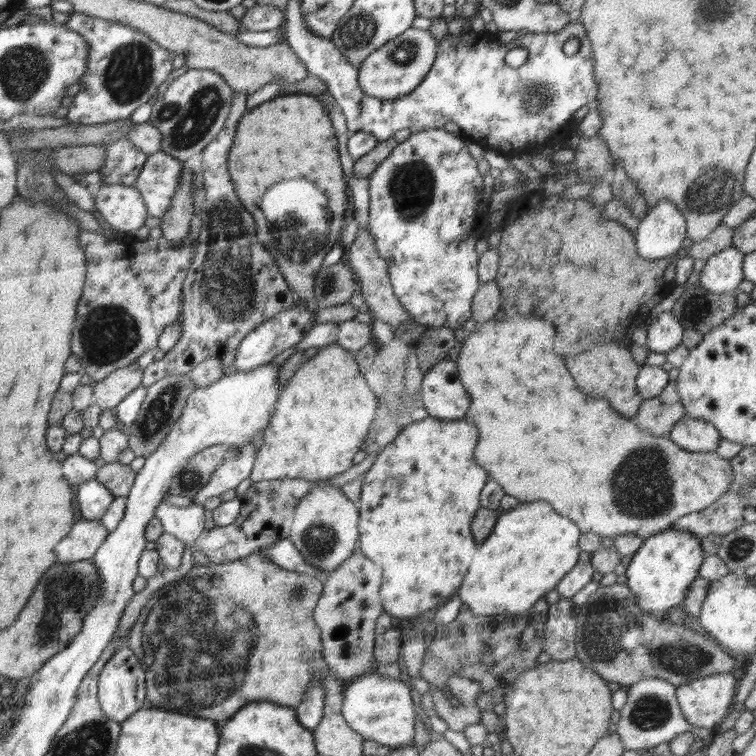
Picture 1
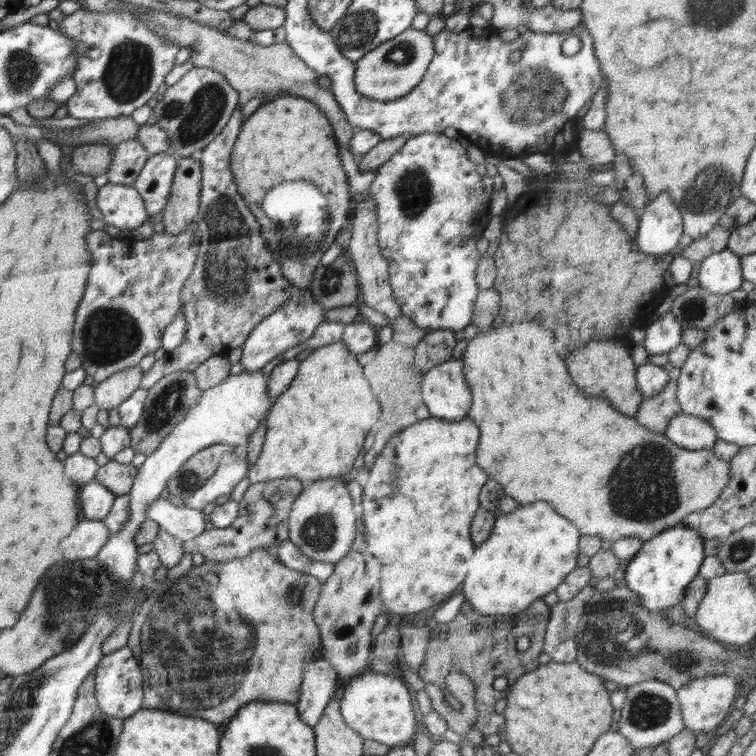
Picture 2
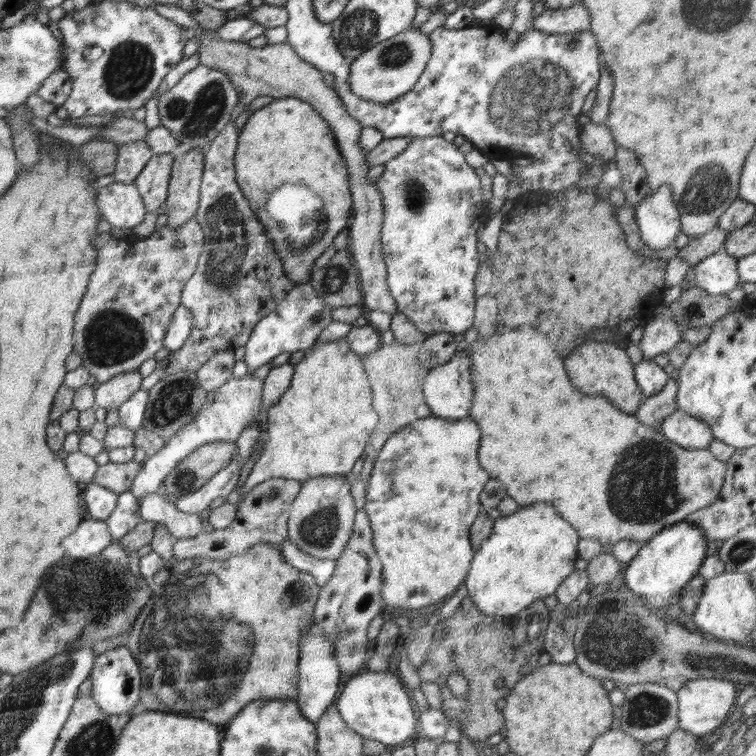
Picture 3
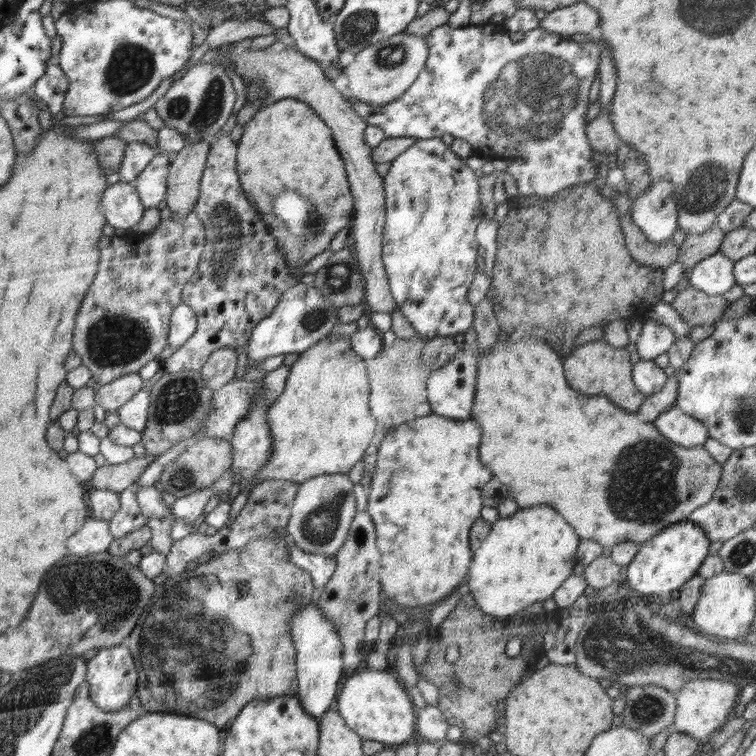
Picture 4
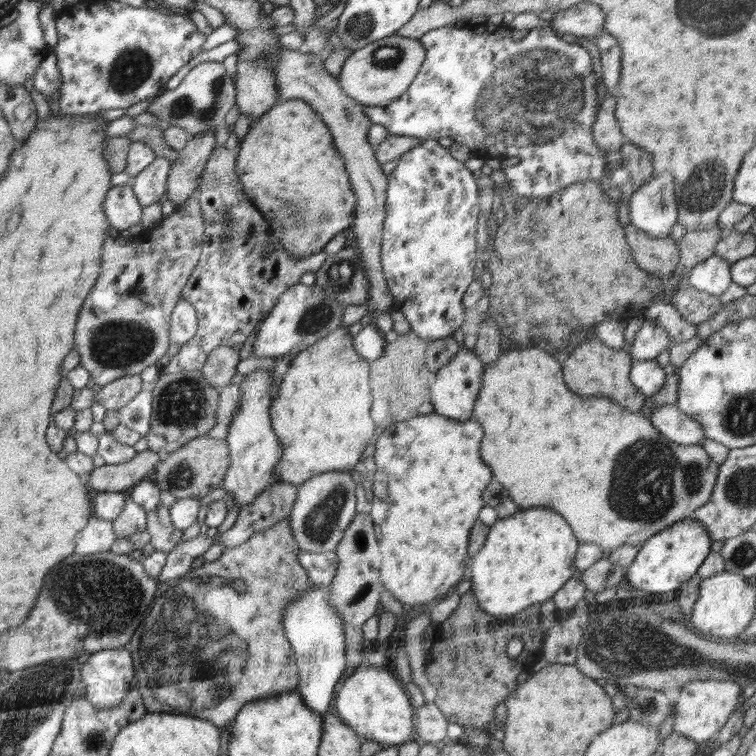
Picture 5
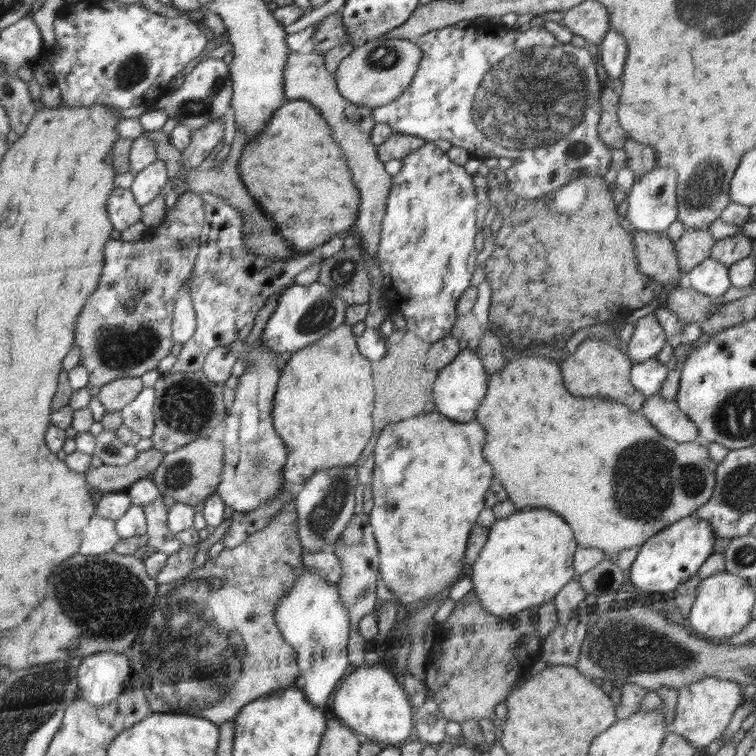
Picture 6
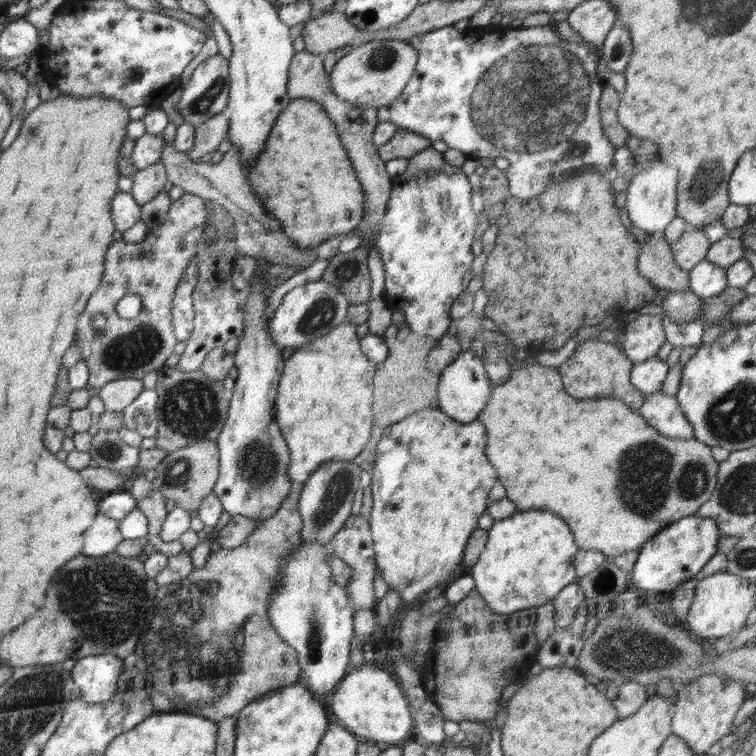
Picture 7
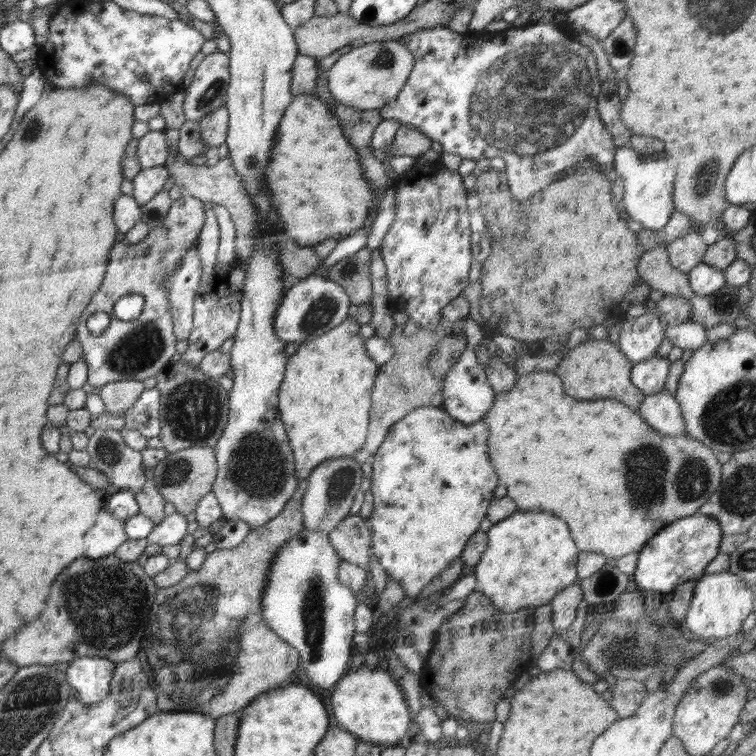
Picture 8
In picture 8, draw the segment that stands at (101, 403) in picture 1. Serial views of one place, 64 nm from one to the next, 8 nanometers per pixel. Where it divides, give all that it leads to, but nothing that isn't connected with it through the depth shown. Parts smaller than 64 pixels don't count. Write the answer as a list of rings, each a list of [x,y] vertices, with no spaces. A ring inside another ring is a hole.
[[[124,379],[101,386],[98,395],[103,400],[108,413],[124,414],[138,400],[144,389],[142,381]]]

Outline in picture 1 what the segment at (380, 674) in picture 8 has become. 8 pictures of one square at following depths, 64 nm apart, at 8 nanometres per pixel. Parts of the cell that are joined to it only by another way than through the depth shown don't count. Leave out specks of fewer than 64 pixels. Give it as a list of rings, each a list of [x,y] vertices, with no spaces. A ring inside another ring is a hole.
[[[378,672],[358,676],[344,691],[342,716],[348,726],[365,739],[393,748],[411,746],[415,734],[415,712],[410,689],[409,684],[400,678]]]

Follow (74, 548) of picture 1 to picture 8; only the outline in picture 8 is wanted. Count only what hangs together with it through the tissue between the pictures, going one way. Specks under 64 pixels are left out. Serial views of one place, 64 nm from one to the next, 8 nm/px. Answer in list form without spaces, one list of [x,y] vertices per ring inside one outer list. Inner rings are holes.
[[[105,507],[96,515],[94,526],[86,532],[86,552],[88,558],[101,558],[112,554],[126,539],[124,520],[114,518]]]

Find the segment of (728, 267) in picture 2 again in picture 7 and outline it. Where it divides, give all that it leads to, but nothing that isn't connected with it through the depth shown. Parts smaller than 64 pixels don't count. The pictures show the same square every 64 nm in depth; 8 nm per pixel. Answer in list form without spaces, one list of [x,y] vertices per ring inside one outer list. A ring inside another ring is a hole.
[[[708,259],[699,262],[687,274],[689,290],[704,299],[724,293],[728,288],[726,269]]]

